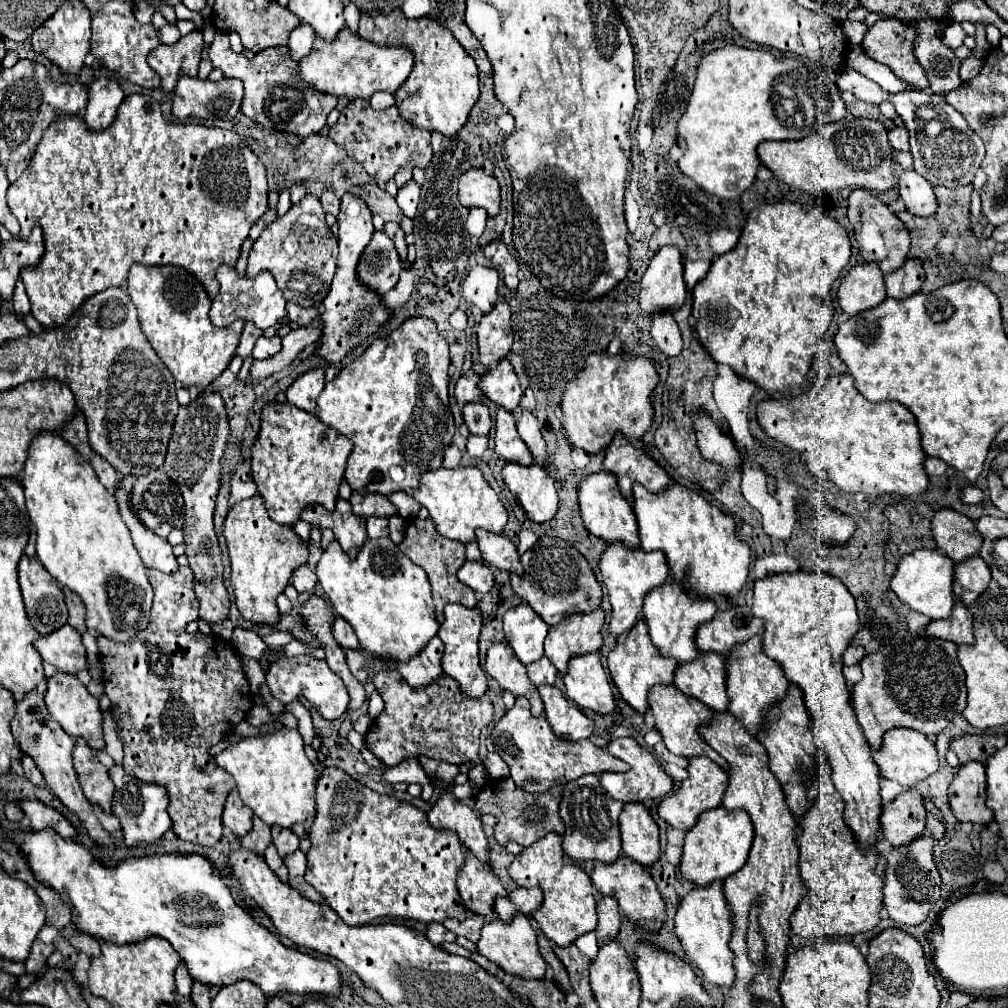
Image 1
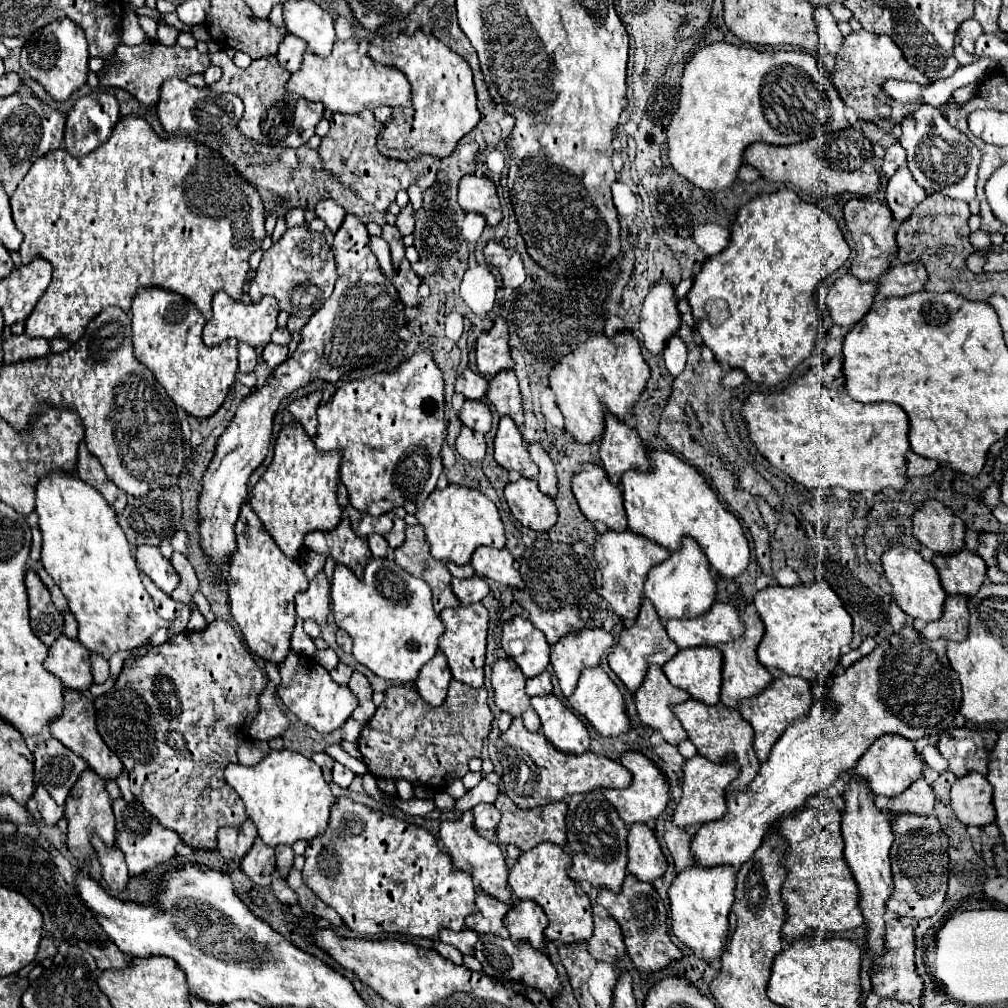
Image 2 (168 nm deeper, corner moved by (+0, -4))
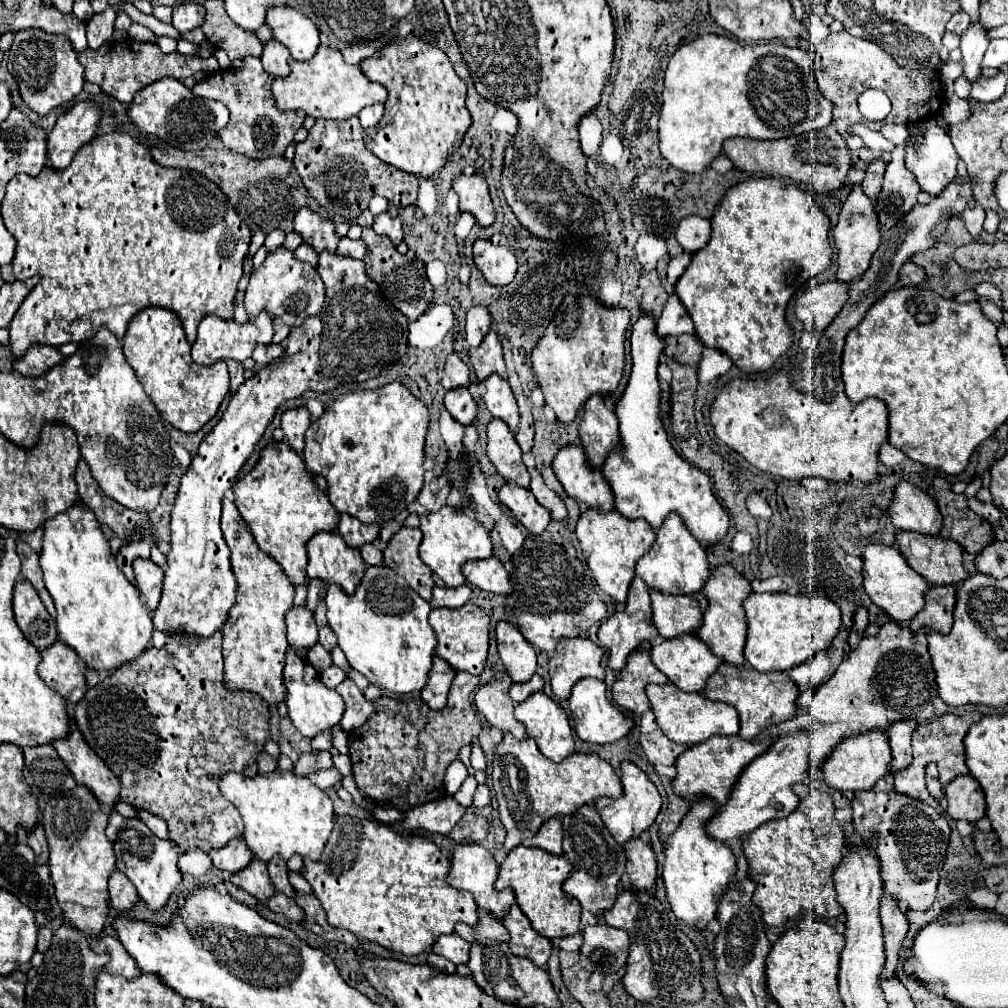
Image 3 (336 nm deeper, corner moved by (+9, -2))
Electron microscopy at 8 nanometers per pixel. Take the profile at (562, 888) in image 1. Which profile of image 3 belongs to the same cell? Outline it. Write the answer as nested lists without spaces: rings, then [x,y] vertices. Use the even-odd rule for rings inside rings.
[[[514,847],[504,863],[500,865],[496,889],[506,889],[512,887],[516,893],[516,901],[522,909],[522,913],[530,919],[530,925],[544,937],[554,939],[554,937],[568,937],[580,933],[580,905],[574,901],[570,895],[562,891],[562,883],[566,877],[572,873],[570,861],[566,857],[550,855],[544,849],[538,847]]]

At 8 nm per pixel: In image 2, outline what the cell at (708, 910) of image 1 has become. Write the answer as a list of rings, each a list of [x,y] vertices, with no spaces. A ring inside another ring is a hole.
[[[691,867],[675,877],[669,887],[671,901],[671,927],[675,937],[687,945],[695,957],[715,965],[723,953],[729,937],[729,909],[735,891],[735,867]]]

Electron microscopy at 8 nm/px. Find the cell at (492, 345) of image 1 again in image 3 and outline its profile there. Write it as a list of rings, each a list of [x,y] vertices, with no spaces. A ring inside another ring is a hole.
[[[490,331],[480,347],[470,349],[470,363],[478,377],[478,381],[484,381],[488,375],[498,373],[502,379],[506,379],[506,367],[502,359],[502,343],[494,331]]]

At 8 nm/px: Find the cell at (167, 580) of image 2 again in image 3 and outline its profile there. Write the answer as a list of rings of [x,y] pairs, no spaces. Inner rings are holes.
[[[134,559],[134,575],[136,575],[136,587],[148,607],[148,611],[154,611],[160,601],[162,593],[162,577],[164,571],[152,561],[152,559]]]

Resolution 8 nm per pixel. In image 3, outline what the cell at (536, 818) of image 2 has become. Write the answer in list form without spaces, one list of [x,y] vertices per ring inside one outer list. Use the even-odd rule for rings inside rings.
[[[554,817],[548,823],[544,823],[540,827],[540,831],[532,839],[524,841],[524,845],[540,847],[540,849],[544,849],[544,851],[548,851],[552,855],[564,855],[564,851],[562,851],[562,837],[564,837],[562,821]]]

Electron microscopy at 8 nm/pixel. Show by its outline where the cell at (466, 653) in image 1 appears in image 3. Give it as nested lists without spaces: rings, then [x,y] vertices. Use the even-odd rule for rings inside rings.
[[[466,603],[458,609],[438,607],[430,611],[430,625],[436,633],[438,647],[436,655],[448,661],[458,671],[468,671],[472,675],[480,675],[484,671],[488,659],[488,633],[490,633],[490,619],[488,615],[476,607],[474,603]]]

